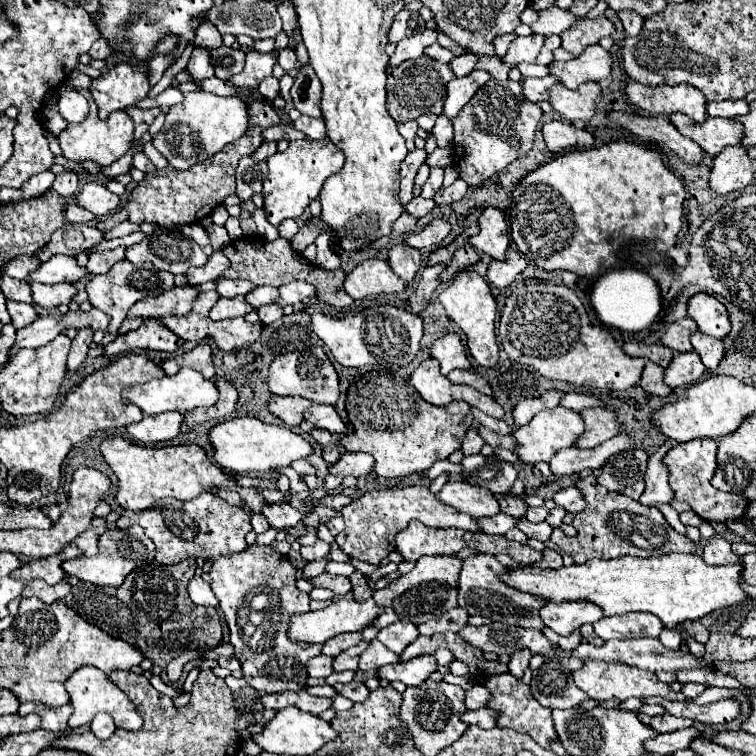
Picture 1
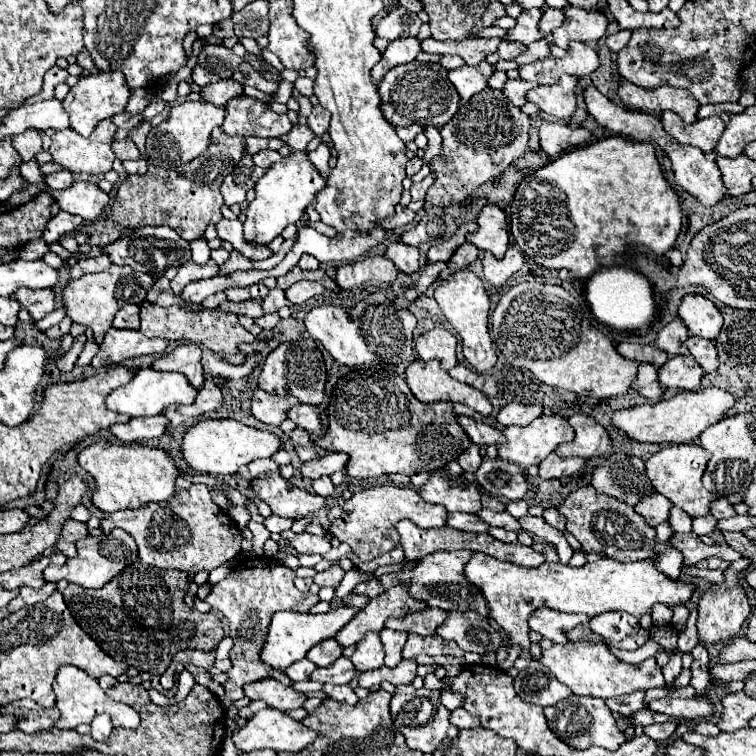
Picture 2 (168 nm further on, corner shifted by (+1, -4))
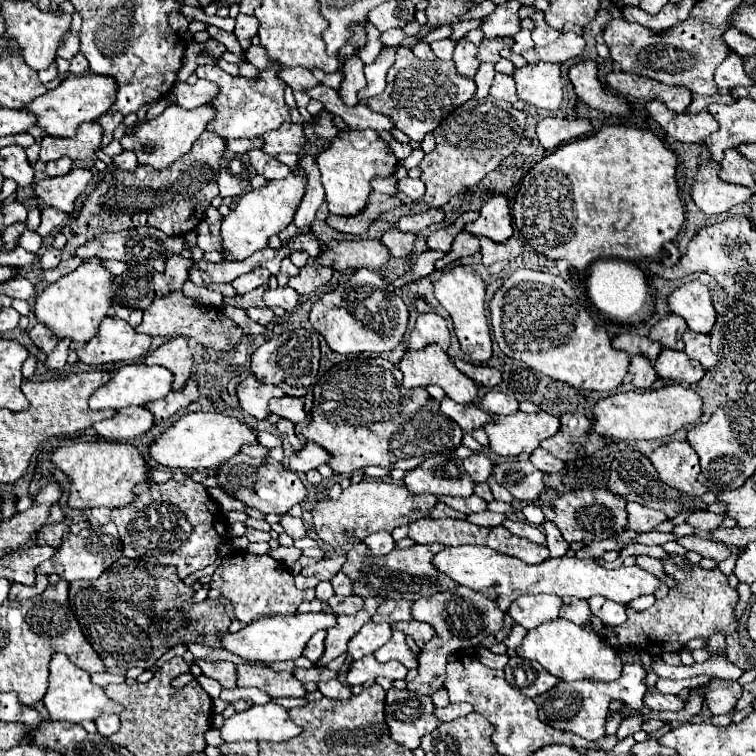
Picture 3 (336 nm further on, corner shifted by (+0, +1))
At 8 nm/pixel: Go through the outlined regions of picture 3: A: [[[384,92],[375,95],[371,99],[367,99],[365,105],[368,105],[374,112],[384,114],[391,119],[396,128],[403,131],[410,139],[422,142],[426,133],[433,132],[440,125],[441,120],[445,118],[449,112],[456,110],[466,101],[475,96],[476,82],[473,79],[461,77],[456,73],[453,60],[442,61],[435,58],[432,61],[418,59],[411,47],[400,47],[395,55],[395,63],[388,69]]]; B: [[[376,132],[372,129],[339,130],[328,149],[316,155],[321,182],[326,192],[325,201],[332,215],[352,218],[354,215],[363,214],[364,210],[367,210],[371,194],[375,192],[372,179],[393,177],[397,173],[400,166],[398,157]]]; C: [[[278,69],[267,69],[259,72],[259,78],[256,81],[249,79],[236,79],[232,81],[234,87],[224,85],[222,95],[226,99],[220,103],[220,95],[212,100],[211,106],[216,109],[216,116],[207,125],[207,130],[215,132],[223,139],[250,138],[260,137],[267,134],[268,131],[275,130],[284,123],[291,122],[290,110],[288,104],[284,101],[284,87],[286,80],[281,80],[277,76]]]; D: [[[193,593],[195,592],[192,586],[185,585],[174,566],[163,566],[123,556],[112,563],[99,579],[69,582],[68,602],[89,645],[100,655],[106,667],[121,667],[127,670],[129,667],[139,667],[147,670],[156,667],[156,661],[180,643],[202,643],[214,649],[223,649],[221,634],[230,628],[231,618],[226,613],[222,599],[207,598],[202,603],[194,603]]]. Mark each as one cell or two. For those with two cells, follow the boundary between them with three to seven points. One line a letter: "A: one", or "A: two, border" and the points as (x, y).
A: one
B: one
C: one
D: one

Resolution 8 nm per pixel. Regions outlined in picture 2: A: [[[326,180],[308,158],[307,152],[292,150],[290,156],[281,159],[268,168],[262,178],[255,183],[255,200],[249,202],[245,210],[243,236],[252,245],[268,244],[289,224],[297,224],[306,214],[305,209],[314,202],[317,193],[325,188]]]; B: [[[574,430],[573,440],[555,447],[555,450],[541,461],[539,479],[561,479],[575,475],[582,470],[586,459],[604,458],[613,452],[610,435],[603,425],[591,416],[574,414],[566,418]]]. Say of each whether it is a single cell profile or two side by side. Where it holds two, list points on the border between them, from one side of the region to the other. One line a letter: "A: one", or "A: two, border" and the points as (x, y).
A: one
B: two, border (554, 450), (558, 455), (577, 456), (585, 459)

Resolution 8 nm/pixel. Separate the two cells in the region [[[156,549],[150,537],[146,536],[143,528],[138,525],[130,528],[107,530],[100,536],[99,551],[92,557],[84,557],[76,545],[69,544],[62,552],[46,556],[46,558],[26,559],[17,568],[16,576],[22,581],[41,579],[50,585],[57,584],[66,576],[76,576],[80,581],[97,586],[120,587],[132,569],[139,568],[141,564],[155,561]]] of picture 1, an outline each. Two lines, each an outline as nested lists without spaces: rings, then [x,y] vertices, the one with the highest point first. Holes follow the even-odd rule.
[[[138,525],[130,528],[107,530],[100,536],[99,551],[92,557],[80,556],[73,560],[64,561],[62,570],[67,576],[76,576],[80,581],[97,586],[120,587],[132,569],[141,564],[155,561],[156,549],[150,537],[146,536],[143,528]]]
[[[69,544],[62,552],[46,556],[46,558],[26,559],[24,563],[17,568],[16,576],[22,581],[33,581],[41,579],[50,585],[57,584],[67,576],[62,570],[64,561],[73,560],[83,556],[81,550],[76,545]]]

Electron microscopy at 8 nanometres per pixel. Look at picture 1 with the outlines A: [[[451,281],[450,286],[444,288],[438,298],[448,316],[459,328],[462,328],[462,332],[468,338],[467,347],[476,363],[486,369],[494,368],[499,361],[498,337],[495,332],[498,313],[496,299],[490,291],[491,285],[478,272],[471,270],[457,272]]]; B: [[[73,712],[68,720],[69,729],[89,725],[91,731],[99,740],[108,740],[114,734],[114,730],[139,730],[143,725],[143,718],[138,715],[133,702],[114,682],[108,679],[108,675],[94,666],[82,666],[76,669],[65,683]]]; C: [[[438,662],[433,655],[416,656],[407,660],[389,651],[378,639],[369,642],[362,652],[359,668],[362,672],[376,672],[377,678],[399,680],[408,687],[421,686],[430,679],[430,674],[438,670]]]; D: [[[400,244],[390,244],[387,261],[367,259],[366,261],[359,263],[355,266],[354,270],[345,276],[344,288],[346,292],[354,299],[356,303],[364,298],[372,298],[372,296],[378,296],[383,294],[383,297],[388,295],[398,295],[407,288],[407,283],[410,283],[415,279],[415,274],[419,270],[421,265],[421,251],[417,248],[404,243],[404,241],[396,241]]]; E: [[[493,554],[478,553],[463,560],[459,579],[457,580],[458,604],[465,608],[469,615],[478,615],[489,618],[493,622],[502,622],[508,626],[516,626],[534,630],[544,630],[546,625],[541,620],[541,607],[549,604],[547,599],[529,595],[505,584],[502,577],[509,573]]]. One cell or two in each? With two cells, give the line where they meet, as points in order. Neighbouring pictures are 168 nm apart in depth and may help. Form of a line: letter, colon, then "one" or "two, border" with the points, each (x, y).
A: one
B: two, border (89, 725), (99, 712), (105, 712), (111, 718), (116, 728)
C: two, border (404, 660), (398, 663), (386, 664), (377, 673)
D: two, border (387, 261), (391, 269), (406, 283)
E: one

